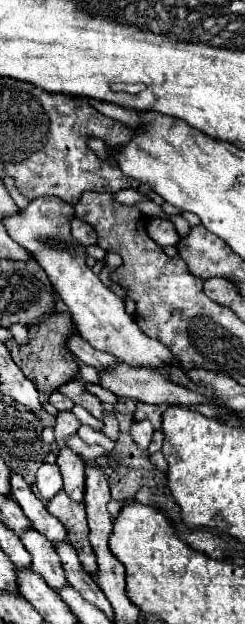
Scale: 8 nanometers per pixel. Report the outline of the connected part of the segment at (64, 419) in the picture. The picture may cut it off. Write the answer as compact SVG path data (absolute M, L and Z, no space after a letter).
M58 412L56 416L56 428L54 428L54 438L56 438L56 446L62 448L66 438L76 434L76 430L80 428L78 418L72 412Z

